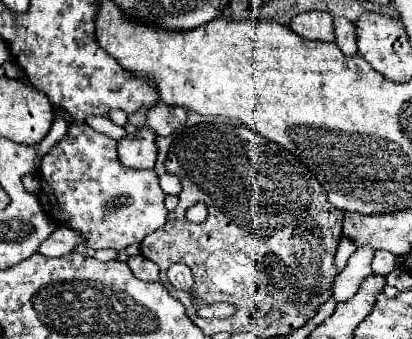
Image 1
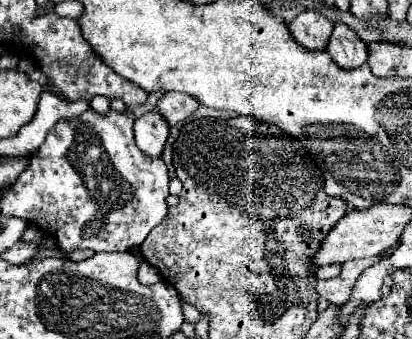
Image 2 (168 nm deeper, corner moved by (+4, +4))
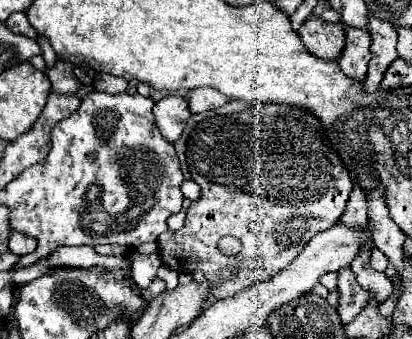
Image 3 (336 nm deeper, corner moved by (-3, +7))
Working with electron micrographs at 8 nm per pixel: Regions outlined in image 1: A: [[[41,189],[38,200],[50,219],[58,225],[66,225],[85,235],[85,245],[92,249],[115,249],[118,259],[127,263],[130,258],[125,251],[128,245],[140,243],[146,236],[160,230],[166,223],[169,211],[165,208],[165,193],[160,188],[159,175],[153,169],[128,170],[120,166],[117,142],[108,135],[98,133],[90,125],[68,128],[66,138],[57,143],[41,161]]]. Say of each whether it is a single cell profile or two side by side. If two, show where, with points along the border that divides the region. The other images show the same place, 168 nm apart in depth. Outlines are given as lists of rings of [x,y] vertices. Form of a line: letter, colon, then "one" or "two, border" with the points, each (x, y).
A: one

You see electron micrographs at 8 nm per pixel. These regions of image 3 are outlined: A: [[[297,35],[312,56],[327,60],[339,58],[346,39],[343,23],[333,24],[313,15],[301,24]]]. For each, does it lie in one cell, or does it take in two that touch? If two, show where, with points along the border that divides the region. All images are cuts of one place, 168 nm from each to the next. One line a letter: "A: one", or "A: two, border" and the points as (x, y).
A: one

